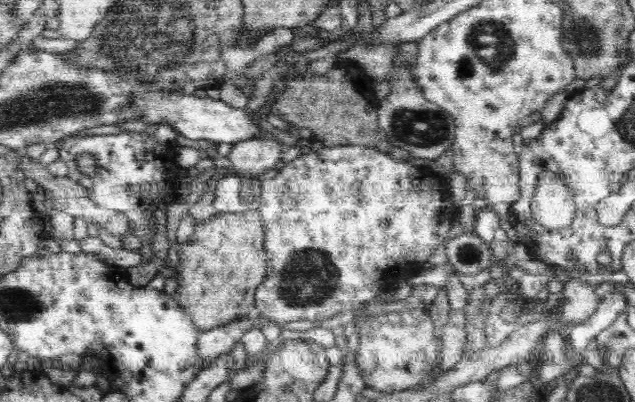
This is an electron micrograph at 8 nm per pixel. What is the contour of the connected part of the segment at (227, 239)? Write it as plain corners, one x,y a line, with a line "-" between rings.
259,210
218,212
195,226
190,246
179,248
179,262
175,267
178,284
175,300
190,314
201,333
229,324
241,316
259,315
255,306
255,290
265,278
268,260
263,244
264,228

